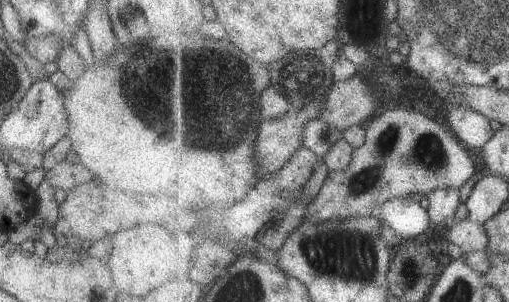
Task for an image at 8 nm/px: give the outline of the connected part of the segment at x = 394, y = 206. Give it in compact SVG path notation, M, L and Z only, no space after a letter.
M407 197L391 199L379 212L379 218L384 218L400 236L411 240L422 239L428 227L434 227L428 209Z

